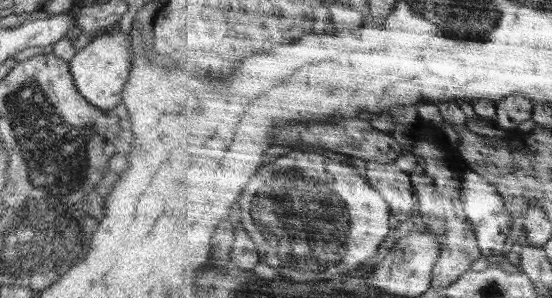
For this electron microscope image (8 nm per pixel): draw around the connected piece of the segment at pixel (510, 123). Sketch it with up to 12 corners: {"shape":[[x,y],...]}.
{"shape":[[523,96],[497,102],[497,122],[506,131],[533,119],[536,104]]}

